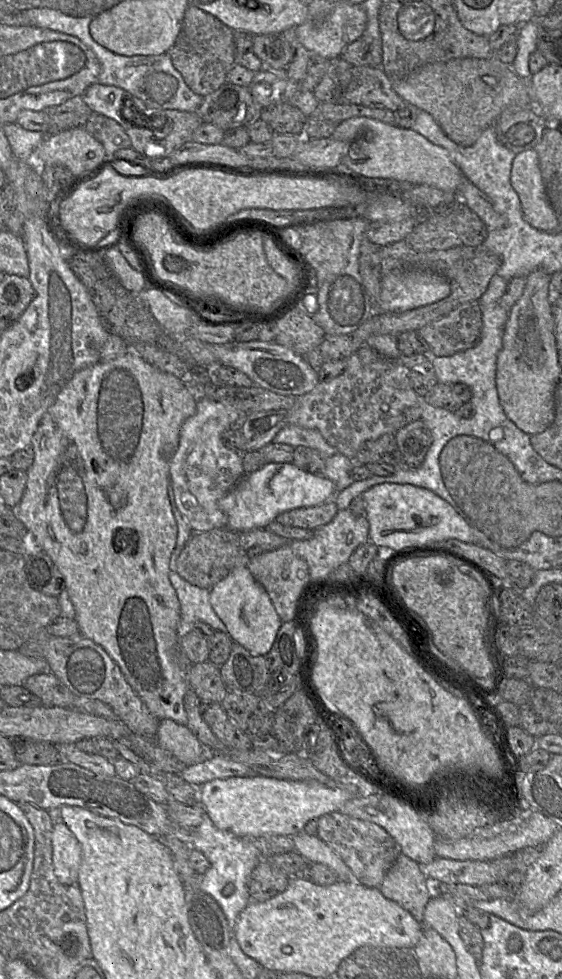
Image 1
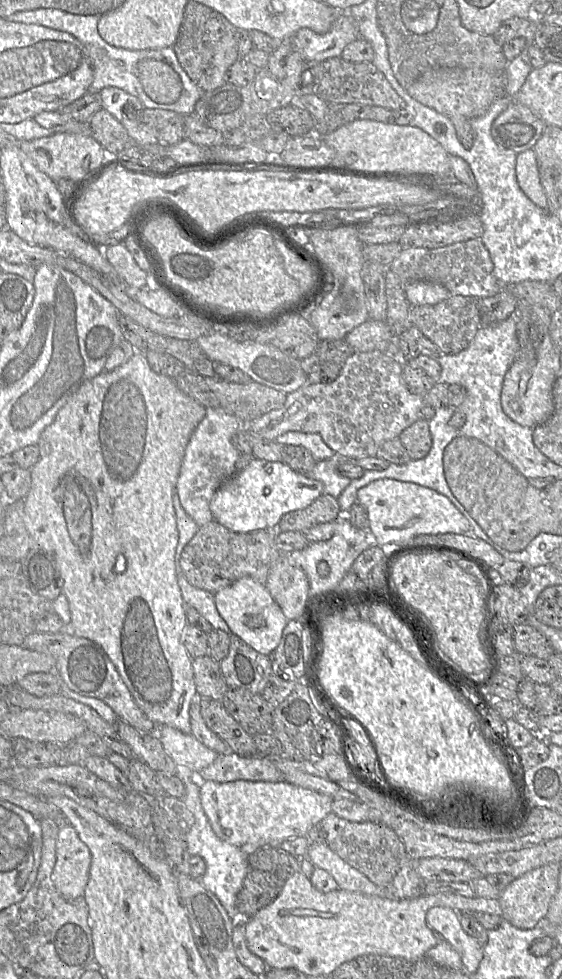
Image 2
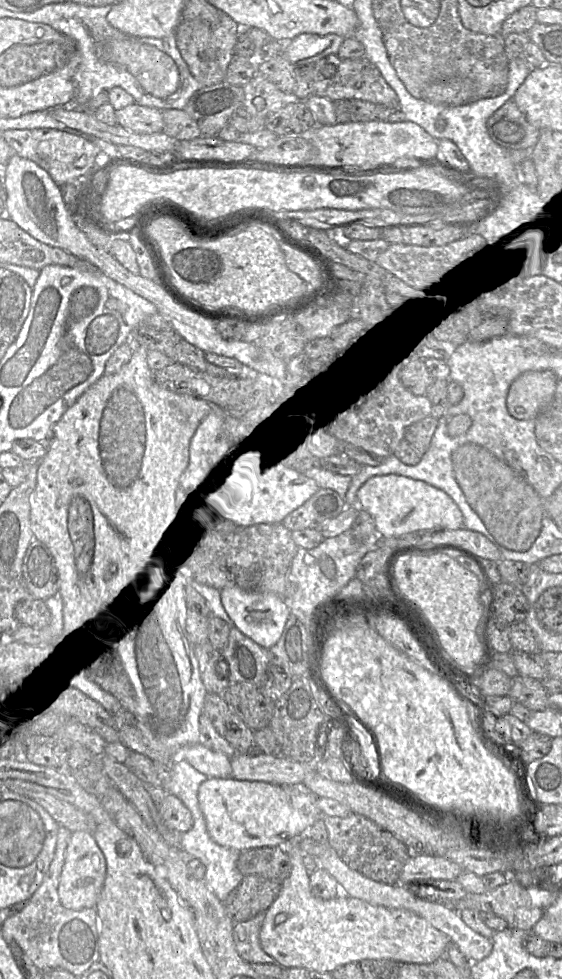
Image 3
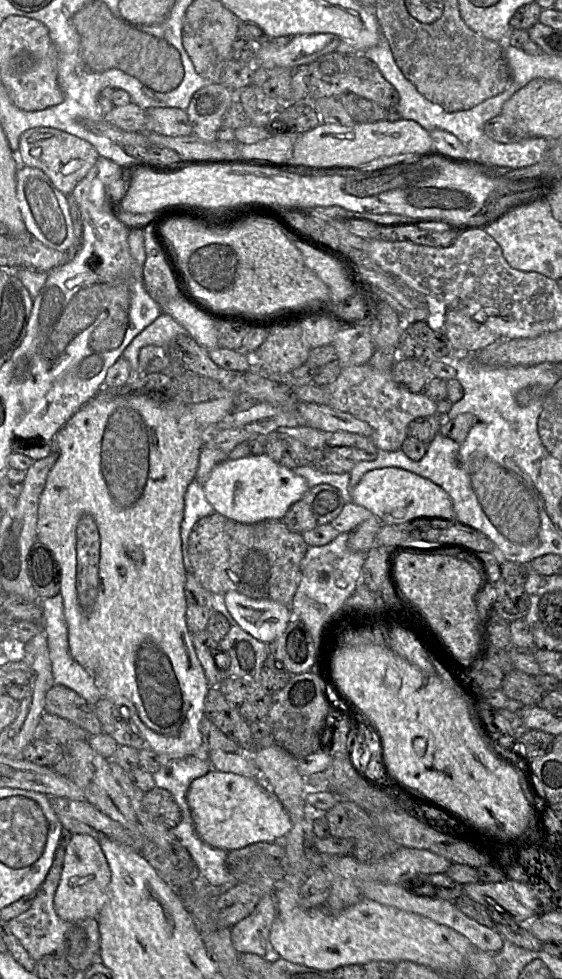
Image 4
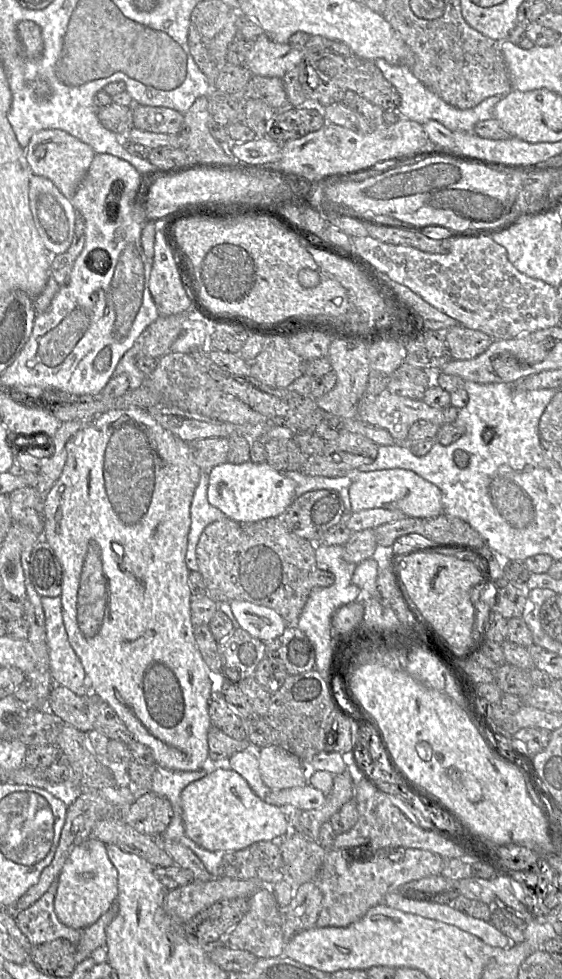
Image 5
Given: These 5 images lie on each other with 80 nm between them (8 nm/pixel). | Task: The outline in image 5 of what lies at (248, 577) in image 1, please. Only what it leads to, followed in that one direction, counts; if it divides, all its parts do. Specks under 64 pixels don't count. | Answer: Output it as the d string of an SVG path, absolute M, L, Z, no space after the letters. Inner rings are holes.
M237 599L229 604L240 627L265 643L282 635L287 626L272 608Z

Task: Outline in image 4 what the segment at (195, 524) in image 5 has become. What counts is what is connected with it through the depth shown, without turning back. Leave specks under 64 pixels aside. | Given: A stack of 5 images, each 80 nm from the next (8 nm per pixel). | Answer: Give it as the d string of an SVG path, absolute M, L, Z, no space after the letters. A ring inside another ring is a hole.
M193 481L189 484L184 495L184 516L180 533L182 539L183 564L187 573L192 573L192 565L188 555L188 537L197 521L215 512L204 494L204 484Z

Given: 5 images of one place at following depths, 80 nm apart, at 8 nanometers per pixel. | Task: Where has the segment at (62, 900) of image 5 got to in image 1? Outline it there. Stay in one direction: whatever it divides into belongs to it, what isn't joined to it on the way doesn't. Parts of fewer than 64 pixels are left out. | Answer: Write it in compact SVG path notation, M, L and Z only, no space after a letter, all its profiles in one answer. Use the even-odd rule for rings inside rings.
M56 819L52 830L53 869L64 885L77 883L81 864L81 846L71 830Z

